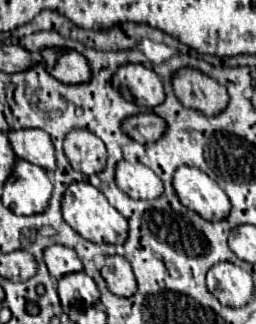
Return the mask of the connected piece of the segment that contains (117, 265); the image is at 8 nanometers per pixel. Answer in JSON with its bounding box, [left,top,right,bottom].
[101,255,137,297]

